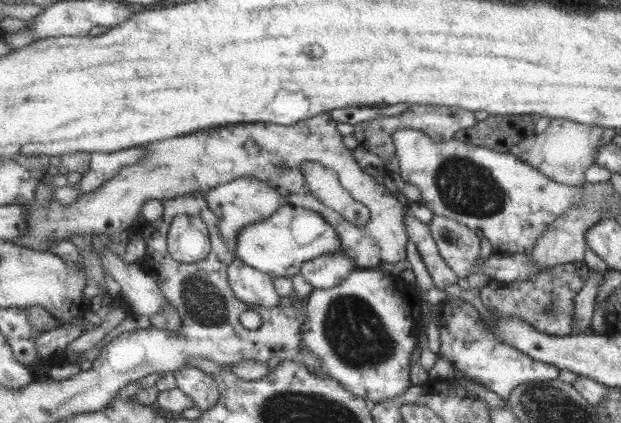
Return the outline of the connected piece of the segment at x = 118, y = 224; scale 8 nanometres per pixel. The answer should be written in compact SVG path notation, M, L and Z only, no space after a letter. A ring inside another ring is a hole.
M323 113L319 114L319 116L315 116L315 118L311 118L309 120L305 120L303 122L298 122L293 126L285 126L283 124L275 124L270 122L256 122L256 123L239 123L234 125L227 125L222 127L213 127L212 129L203 129L196 133L188 134L187 136L178 136L177 138L170 138L165 141L157 141L154 143L149 143L146 145L147 154L142 159L142 162L138 162L138 164L133 164L132 166L127 166L123 168L121 172L118 173L118 176L113 177L113 179L109 180L109 182L105 183L99 190L95 190L95 192L91 192L90 194L82 193L78 197L77 201L73 202L69 205L63 205L59 200L56 199L54 190L55 185L53 183L53 176L47 176L47 183L53 187L53 202L49 204L49 206L43 206L41 202L28 203L23 205L25 209L27 209L27 215L29 215L29 232L23 236L23 238L19 238L17 240L17 244L23 247L29 247L33 250L37 251L53 251L51 247L57 243L57 241L62 241L65 239L70 239L73 234L79 234L86 239L90 238L90 235L95 233L107 233L107 234L117 234L121 231L127 231L131 229L135 229L137 226L137 218L141 216L141 212L143 212L143 208L145 208L145 204L151 200L151 198L155 198L157 200L168 200L169 198L179 198L179 196L191 196L197 194L208 193L210 189L217 188L217 185L227 184L227 182L233 182L237 180L237 178L245 178L245 177L257 177L259 180L269 181L269 184L273 186L273 188L277 188L281 194L284 194L289 200L289 203L294 204L298 207L303 207L309 210L314 210L320 212L335 228L339 231L339 235L341 235L341 241L343 241L343 247L355 262L359 264L359 268L369 268L369 269L379 269L381 268L383 263L391 263L391 264L399 264L399 262L403 262L403 260L407 260L407 242L409 240L409 235L407 234L407 209L409 209L408 204L403 204L395 193L390 192L389 188L385 186L385 184L379 184L377 180L371 175L368 174L363 168L362 164L359 163L358 156L356 156L353 149L349 148L347 144L345 144L345 136L341 134L341 130L339 130L339 121L333 117L331 113ZM307 162L317 162L327 166L329 169L332 169L339 175L339 180L341 184L346 188L347 191L351 192L352 196L359 200L362 203L365 203L369 206L371 210L371 222L367 223L367 225L357 225L352 224L351 221L345 220L345 216L343 214L339 214L337 210L333 208L329 208L327 204L323 204L317 199L317 196L313 196L313 192L311 192L311 188L309 187L309 182L307 182L307 178L305 178L305 174L303 174L303 170L301 170L301 166L306 164Z

